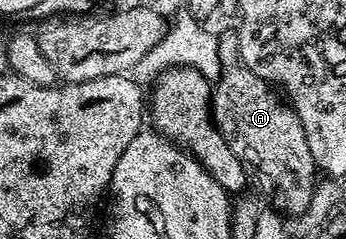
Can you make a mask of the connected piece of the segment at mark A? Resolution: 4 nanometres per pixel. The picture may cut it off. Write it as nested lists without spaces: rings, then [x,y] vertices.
[[[238,28],[218,30],[216,37],[223,70],[212,88],[212,121],[233,155],[241,159],[258,185],[267,189],[270,204],[286,216],[298,217],[310,205],[317,184],[317,166],[304,125],[274,86],[243,65]]]

